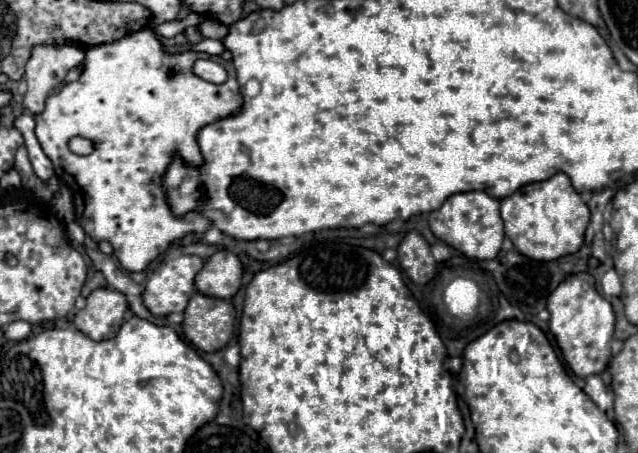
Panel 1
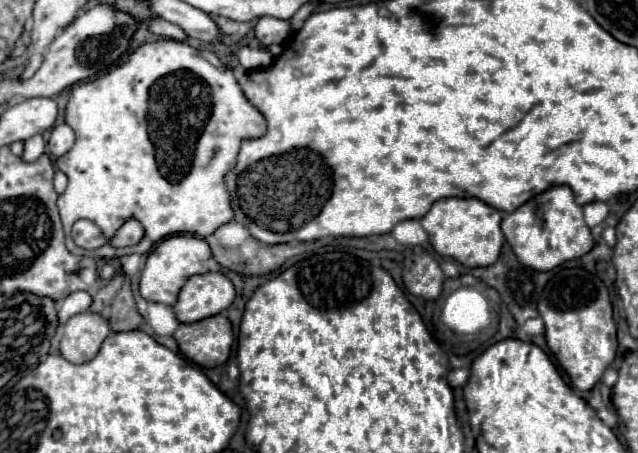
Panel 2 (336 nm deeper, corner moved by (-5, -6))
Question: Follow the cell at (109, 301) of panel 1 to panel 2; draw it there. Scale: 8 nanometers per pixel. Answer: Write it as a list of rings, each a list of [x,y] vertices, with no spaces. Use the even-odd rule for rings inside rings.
[[[84,312],[76,314],[64,324],[64,336],[60,340],[60,354],[72,364],[90,362],[104,338],[110,334],[110,326],[100,314]]]

